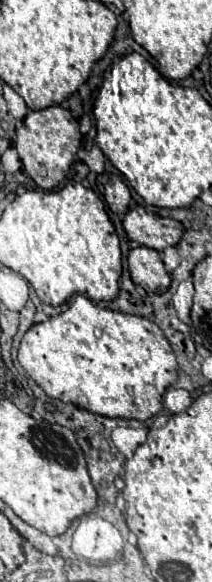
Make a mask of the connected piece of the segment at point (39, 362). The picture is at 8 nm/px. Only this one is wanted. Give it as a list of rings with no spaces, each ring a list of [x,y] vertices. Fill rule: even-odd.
[[[75,296],[69,310],[51,316],[47,322],[31,326],[19,346],[19,362],[25,372],[43,388],[51,398],[73,402],[109,418],[135,418],[149,420],[163,408],[163,392],[177,380],[177,360],[171,344],[159,326],[135,314],[123,314],[93,304],[87,296]]]

